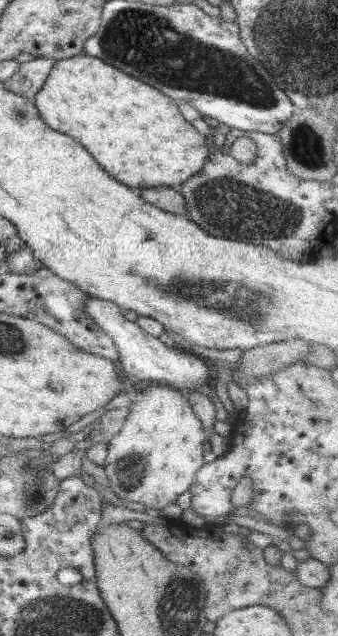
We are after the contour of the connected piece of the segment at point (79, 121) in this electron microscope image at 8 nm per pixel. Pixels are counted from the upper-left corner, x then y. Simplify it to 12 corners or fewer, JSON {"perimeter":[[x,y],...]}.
{"perimeter":[[88,54],[31,100],[135,192],[210,155],[177,102]]}

